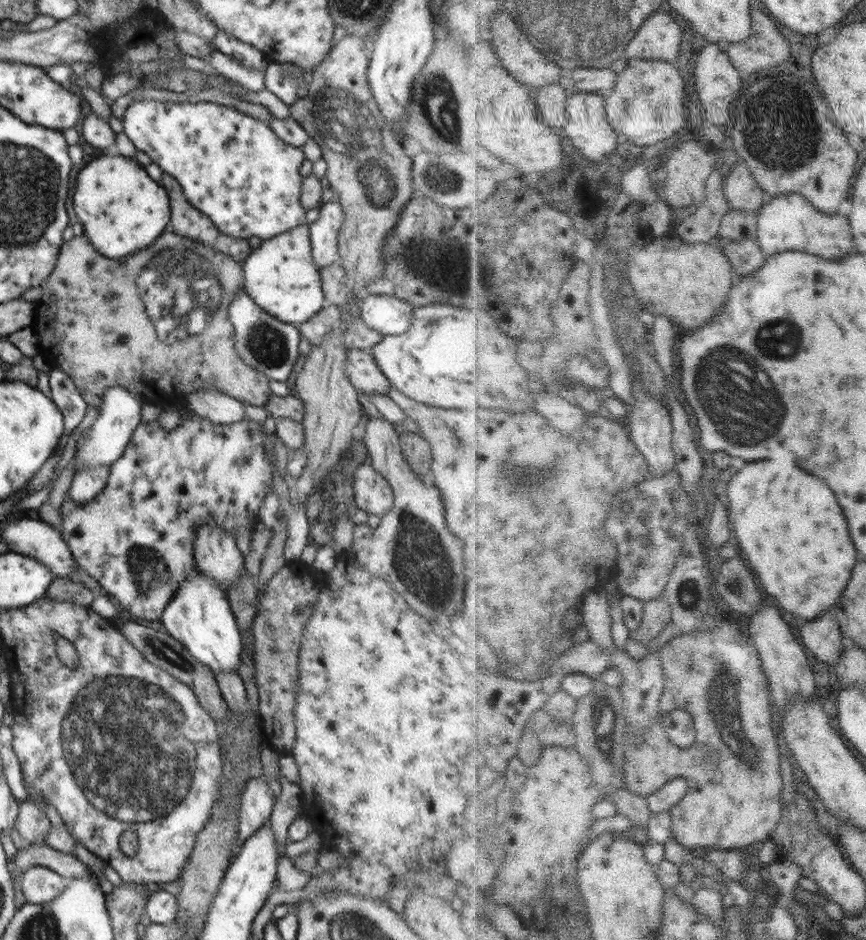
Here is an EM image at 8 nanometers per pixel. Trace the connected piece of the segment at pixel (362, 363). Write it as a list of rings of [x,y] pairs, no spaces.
[[[348,349],[345,373],[359,392],[386,394],[390,390],[389,380],[384,376],[369,350]]]

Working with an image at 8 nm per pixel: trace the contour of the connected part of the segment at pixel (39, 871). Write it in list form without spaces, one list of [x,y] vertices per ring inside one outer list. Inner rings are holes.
[[[45,866],[28,867],[22,878],[22,892],[27,904],[50,903],[62,888],[66,879]]]

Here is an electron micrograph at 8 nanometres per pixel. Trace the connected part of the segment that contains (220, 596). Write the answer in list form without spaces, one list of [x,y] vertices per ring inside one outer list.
[[[196,564],[194,571],[184,579],[171,602],[166,605],[160,621],[163,624],[163,630],[182,643],[195,659],[206,665],[206,668],[212,670],[214,674],[216,672],[237,672],[241,662],[243,644],[240,629],[238,629],[232,607],[230,607],[229,597],[215,584],[214,579],[202,573]]]

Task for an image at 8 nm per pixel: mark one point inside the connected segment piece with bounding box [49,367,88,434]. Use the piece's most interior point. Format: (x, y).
(65, 394)

